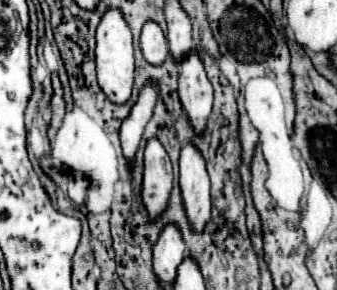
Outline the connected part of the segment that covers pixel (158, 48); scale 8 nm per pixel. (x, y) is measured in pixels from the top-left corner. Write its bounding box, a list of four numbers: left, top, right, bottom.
[140,22,168,66]

